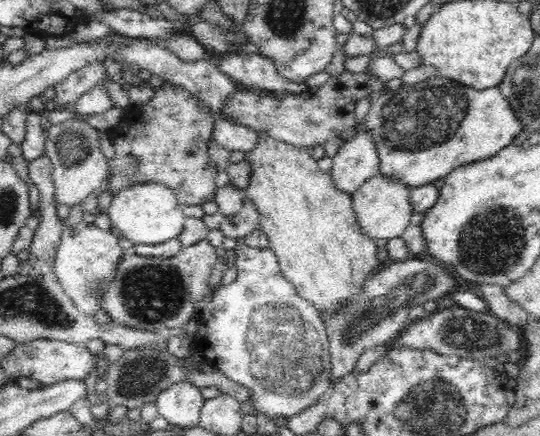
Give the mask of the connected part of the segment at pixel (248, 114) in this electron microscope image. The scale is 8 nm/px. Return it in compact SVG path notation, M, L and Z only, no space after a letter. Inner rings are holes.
M344 71L340 76L328 79L324 86L308 88L300 94L286 94L280 97L244 89L229 96L220 111L226 114L228 121L248 126L256 132L268 131L268 135L272 138L307 148L322 145L330 138L336 138L354 126L356 102L366 98L372 92L384 89L384 85L381 80L371 78L365 72L354 74L354 72Z

